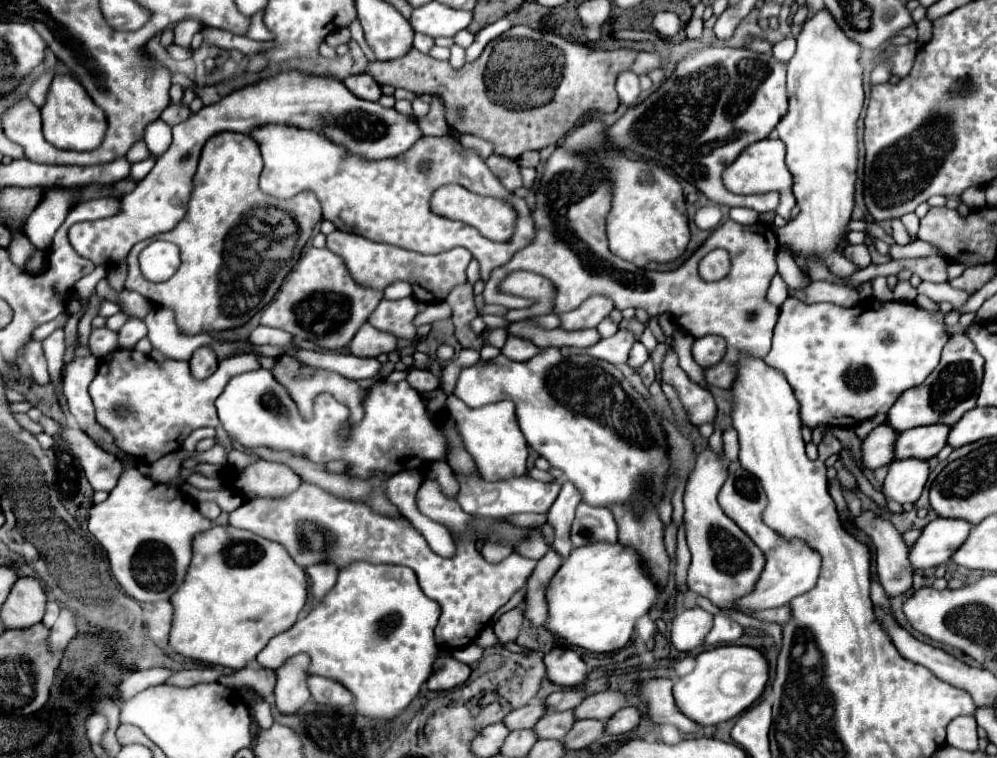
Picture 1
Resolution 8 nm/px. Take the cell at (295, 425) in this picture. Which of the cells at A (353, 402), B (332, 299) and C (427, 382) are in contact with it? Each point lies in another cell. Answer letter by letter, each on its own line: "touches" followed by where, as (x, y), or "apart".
A: touches (314, 402)
B: apart
C: touches (412, 387)

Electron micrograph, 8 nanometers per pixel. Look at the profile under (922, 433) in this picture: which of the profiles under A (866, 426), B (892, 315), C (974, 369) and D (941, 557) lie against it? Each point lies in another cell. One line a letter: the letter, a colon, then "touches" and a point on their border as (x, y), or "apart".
A: apart
B: apart
C: touches (926, 424)
D: apart

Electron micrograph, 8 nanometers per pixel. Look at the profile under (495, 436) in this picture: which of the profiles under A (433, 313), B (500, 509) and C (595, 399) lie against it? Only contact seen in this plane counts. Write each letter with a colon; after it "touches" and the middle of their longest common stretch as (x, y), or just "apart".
A: apart
B: touches (497, 480)
C: touches (497, 401)

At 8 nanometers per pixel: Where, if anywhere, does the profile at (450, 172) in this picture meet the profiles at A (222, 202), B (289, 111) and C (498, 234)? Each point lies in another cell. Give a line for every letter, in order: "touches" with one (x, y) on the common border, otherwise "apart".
A: touches (276, 196)
B: touches (337, 142)
C: touches (470, 224)

